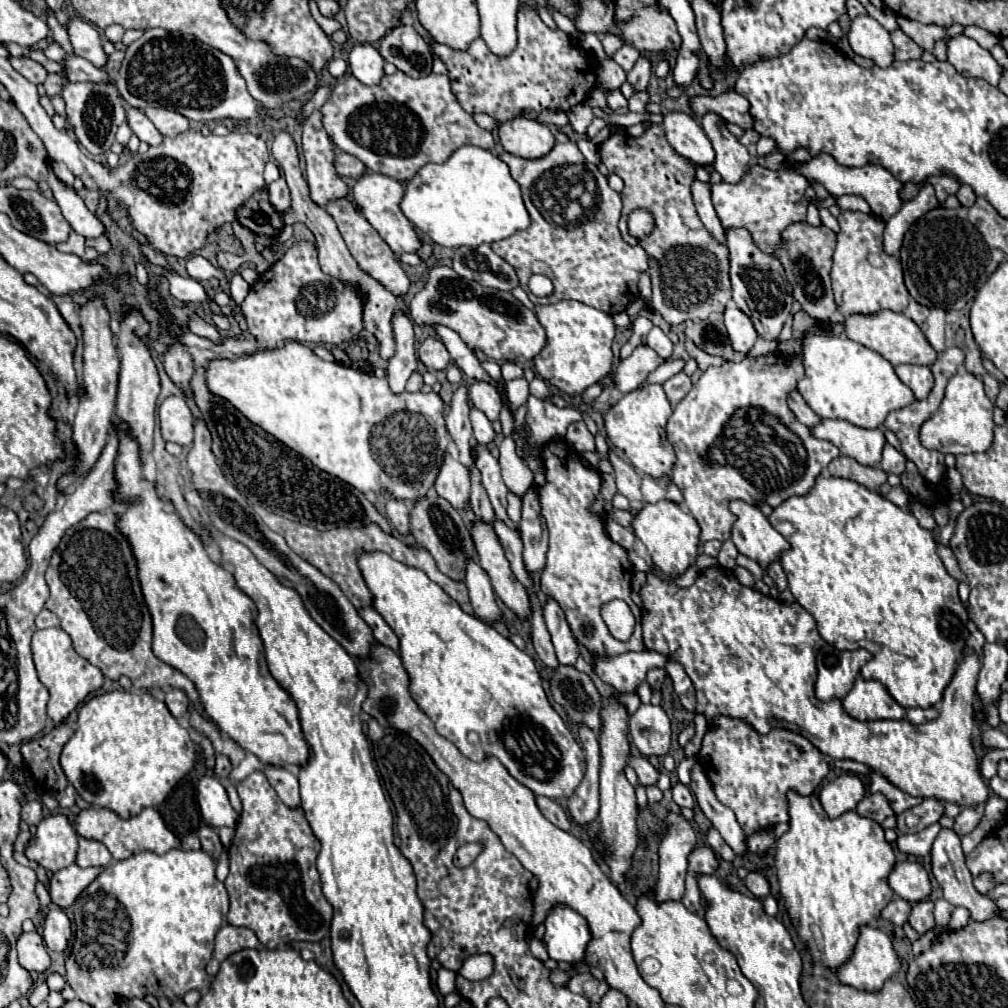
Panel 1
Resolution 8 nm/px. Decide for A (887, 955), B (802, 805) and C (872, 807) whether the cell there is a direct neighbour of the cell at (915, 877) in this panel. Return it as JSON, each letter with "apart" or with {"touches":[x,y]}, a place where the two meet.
{"A":"apart","B":{"touches":[888,881]},"C":"apart"}

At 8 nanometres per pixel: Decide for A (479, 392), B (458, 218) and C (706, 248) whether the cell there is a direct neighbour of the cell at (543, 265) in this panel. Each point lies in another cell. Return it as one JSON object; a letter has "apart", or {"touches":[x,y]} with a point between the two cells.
{"A":"apart","B":{"touches":[521,197]},"C":{"touches":[625,240]}}

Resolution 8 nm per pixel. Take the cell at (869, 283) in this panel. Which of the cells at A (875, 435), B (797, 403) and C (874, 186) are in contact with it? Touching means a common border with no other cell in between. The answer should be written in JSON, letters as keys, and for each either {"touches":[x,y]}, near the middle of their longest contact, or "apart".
{"A":"apart","B":"apart","C":{"touches":[877,218]}}

